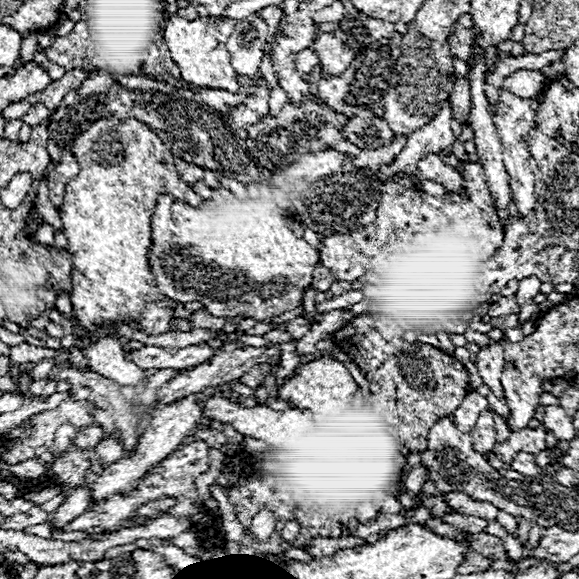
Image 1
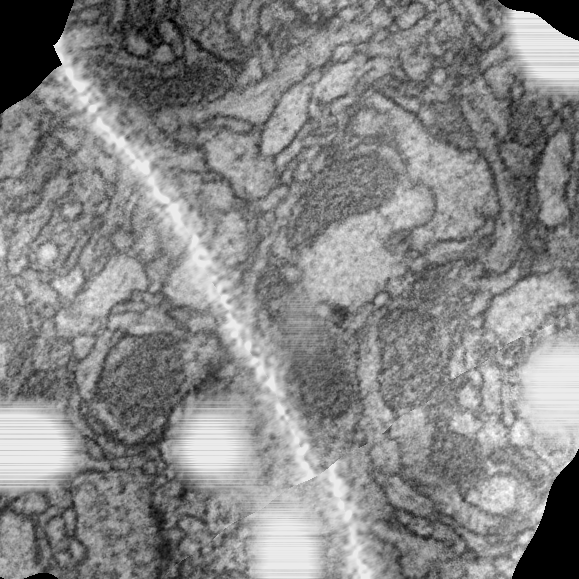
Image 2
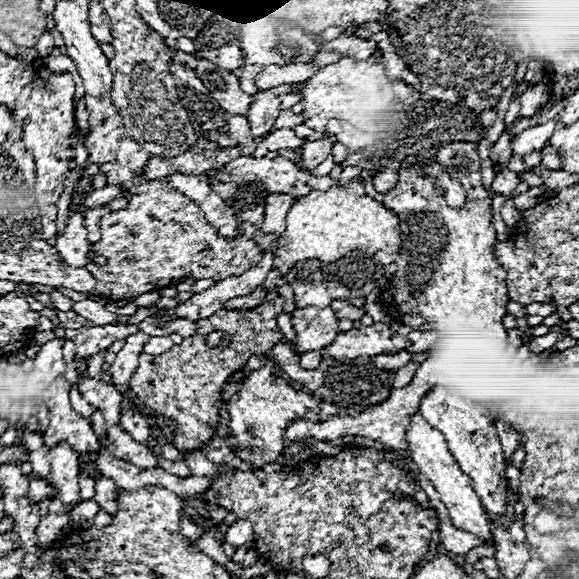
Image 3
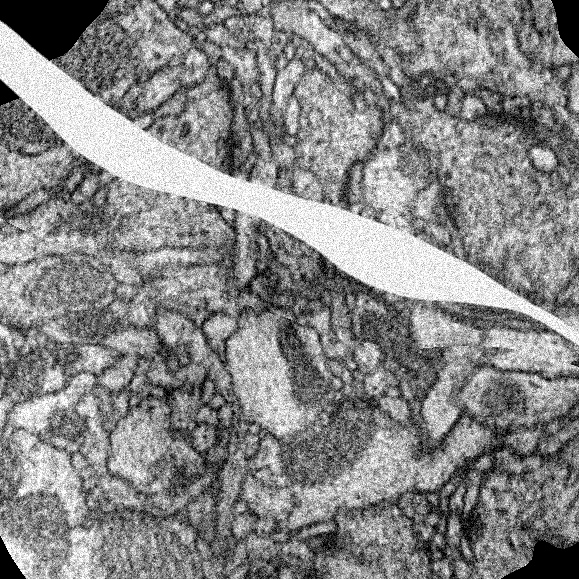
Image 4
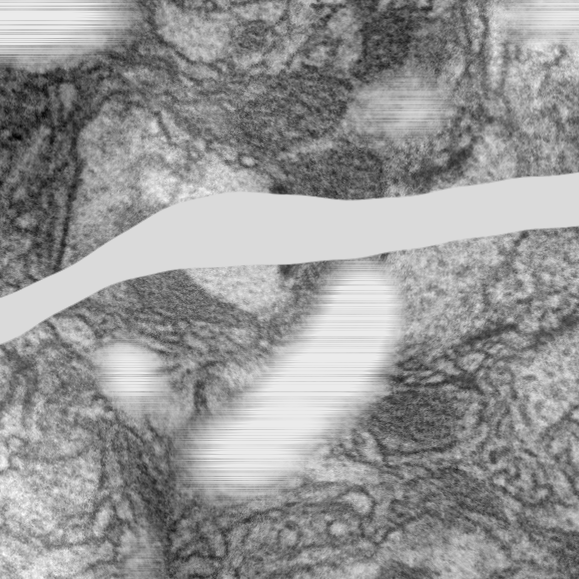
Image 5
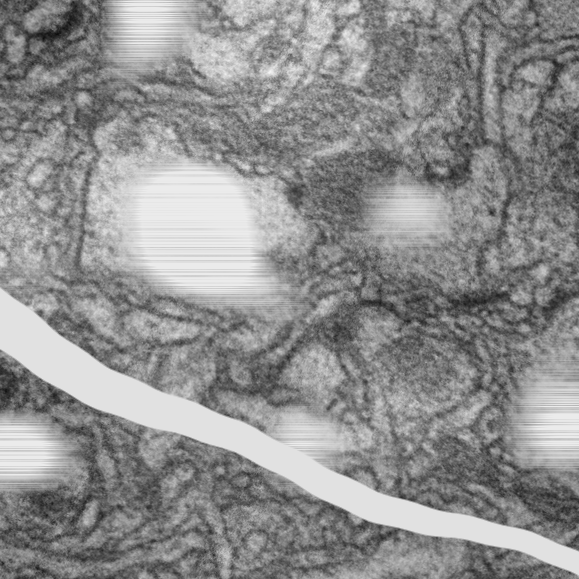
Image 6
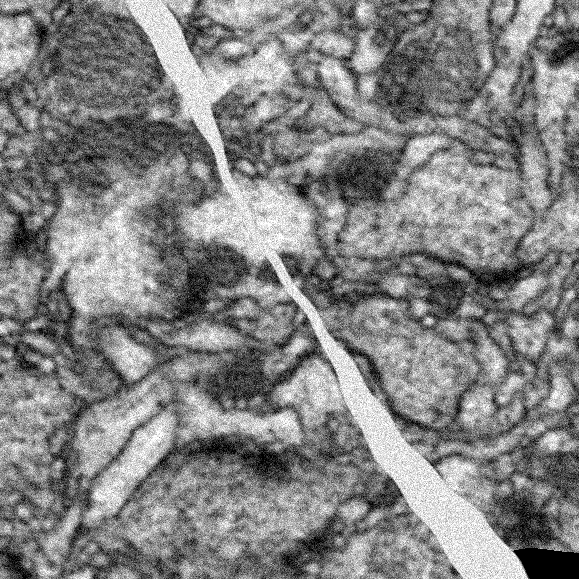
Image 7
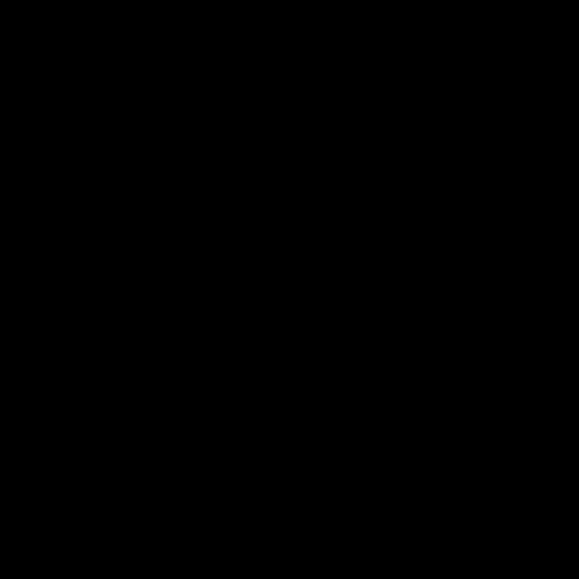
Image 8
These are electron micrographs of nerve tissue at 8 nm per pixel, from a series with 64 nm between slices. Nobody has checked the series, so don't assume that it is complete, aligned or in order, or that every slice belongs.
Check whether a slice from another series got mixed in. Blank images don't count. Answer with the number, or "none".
none

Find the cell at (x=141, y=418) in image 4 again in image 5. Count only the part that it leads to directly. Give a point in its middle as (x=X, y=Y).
(x=198, y=36)

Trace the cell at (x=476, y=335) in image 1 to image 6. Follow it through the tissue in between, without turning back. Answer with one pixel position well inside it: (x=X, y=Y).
(x=497, y=342)

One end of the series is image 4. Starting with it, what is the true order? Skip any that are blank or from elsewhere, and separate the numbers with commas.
4, 3, 7, 1, 6, 5, 2

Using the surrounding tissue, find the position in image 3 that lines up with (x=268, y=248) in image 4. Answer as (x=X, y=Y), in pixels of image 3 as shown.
(x=242, y=305)

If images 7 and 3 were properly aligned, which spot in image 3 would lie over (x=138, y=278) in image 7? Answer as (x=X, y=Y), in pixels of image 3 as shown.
(x=445, y=290)

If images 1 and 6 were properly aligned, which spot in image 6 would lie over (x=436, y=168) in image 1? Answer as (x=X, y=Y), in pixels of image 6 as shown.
(x=444, y=152)

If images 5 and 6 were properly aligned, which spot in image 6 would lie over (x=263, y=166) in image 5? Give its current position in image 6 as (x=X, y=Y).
(x=278, y=173)

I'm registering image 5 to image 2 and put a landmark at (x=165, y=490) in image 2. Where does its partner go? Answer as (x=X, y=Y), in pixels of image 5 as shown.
(x=514, y=342)

